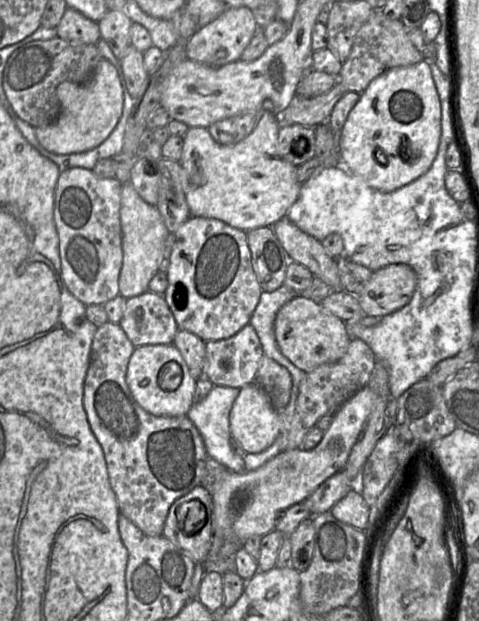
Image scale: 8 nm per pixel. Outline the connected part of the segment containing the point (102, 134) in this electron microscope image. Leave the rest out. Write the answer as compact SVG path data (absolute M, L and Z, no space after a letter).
M105 58L97 63L90 79L85 83L64 81L56 88L60 101L60 112L54 122L44 127L36 127L38 142L47 151L55 154L80 153L99 146L116 127L123 110L123 90L115 66Z

